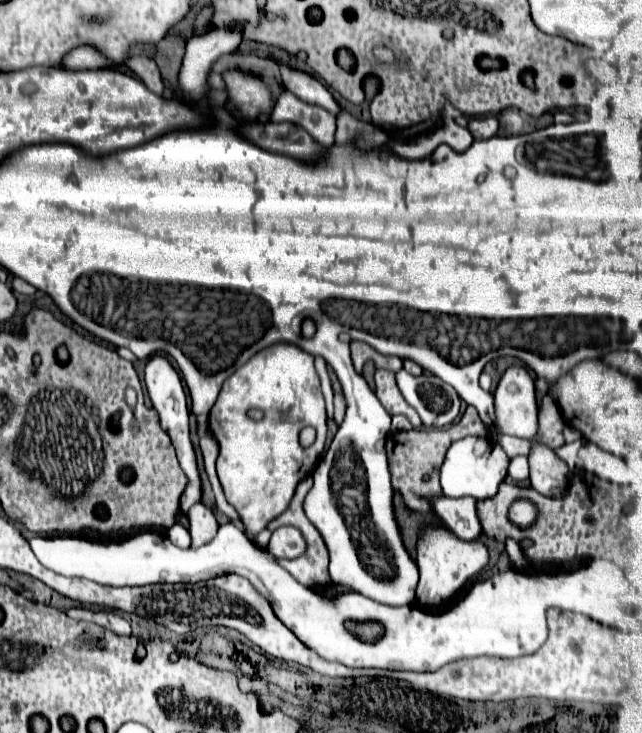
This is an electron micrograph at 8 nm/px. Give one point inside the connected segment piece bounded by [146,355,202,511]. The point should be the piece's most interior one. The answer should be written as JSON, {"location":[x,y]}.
{"location":[164,386]}

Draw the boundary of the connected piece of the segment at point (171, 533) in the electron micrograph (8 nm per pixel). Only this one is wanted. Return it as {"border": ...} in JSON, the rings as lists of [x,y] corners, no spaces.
{"border":[[[176,523],[174,527],[170,527],[168,529],[168,533],[166,533],[168,537],[170,537],[170,541],[174,543],[174,545],[178,545],[178,547],[190,547],[190,531],[184,527],[184,525],[180,525],[180,523]]]}

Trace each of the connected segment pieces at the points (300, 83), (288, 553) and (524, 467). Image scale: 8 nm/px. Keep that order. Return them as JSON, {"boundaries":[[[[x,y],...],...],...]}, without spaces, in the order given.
{"boundaries":[[[[280,65],[280,73],[282,73],[284,87],[290,93],[298,95],[302,101],[312,103],[312,105],[318,105],[318,107],[326,109],[332,115],[340,115],[344,111],[342,105],[332,97],[332,93],[318,79],[314,79],[314,77],[306,75],[306,73],[288,69],[284,65]]],[[[278,527],[270,537],[268,550],[278,559],[296,559],[304,553],[306,543],[296,527]]],[[[514,457],[510,461],[510,469],[508,469],[508,475],[512,481],[516,483],[528,483],[528,459],[526,457]]]]}

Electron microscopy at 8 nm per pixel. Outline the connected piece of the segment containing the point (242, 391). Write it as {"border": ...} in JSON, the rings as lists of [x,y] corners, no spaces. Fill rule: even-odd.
{"border":[[[276,343],[258,351],[246,365],[242,365],[242,369],[238,369],[232,377],[226,379],[226,385],[222,385],[222,393],[218,395],[218,401],[210,411],[210,431],[220,443],[216,471],[228,503],[240,513],[252,537],[260,533],[268,525],[268,521],[272,521],[286,509],[290,497],[294,495],[296,485],[306,475],[310,475],[312,463],[320,459],[324,451],[326,431],[328,431],[326,421],[328,421],[326,405],[324,405],[324,395],[320,391],[320,379],[314,369],[314,357],[290,343]],[[248,409],[262,409],[264,419],[252,421],[246,415]],[[308,425],[316,429],[316,441],[312,447],[304,449],[298,443],[298,433]]]}

